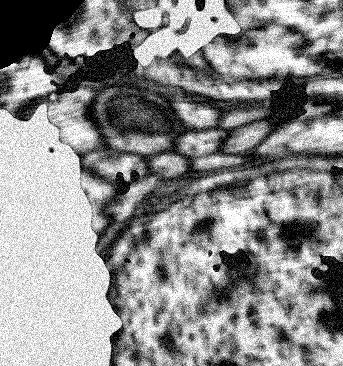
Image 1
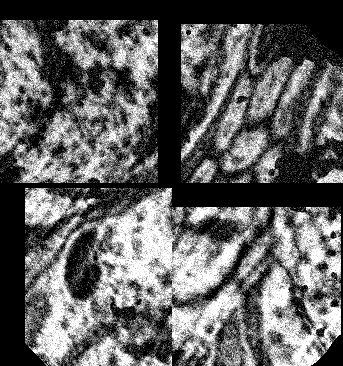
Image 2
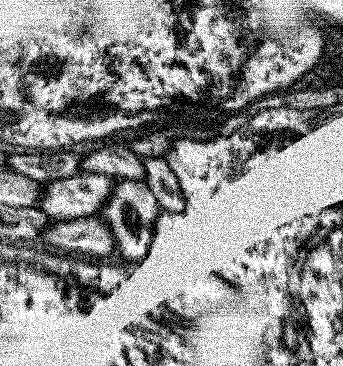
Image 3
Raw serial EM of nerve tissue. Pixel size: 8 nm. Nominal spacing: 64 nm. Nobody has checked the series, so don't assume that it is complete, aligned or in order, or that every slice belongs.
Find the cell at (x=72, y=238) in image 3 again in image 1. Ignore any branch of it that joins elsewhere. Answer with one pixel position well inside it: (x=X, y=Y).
(x=189, y=113)

